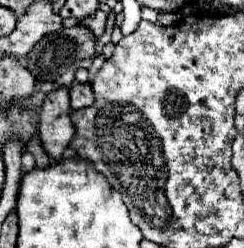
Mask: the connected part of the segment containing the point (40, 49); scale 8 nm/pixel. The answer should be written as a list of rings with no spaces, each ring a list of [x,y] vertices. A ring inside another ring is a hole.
[[[77,24],[73,28],[61,28],[37,42],[27,54],[27,68],[37,80],[55,82],[67,68],[85,58],[93,58],[95,48],[97,36],[89,26]]]

